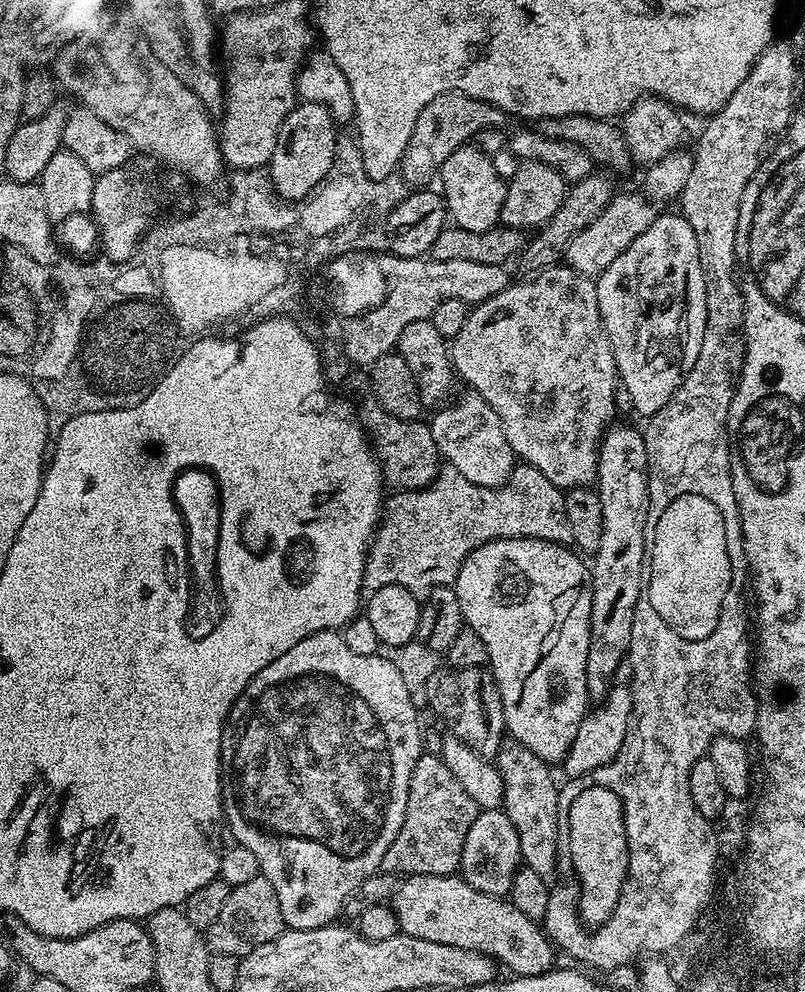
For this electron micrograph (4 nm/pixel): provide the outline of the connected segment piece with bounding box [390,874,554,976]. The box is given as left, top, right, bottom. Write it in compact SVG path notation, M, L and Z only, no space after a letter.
M418 874L417 876L405 875L403 879L397 883L396 893L392 896L390 907L394 915L398 918L400 931L405 932L406 935L413 936L414 938L426 938L426 942L442 942L442 946L458 946L462 950L481 952L483 956L491 956L499 965L504 967L505 964L510 970L509 973L518 976L537 976L543 972L551 972L554 967L554 961L552 961L552 948L554 949L553 941L537 921L526 918L526 914L522 914L522 910L518 910L518 906L514 906L512 901L505 897L482 894L482 890L474 890L474 886L470 886L466 883L464 877L459 874L453 874L451 876L435 876L434 874Z

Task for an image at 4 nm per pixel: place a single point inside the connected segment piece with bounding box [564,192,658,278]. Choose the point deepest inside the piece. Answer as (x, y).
(589, 252)

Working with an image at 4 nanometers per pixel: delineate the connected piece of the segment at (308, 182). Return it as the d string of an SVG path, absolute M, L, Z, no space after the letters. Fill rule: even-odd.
M309 100L297 103L290 110L286 122L278 130L278 142L272 155L272 163L267 165L271 185L280 200L298 200L304 202L314 190L314 186L326 177L331 163L335 160L335 144L338 125L332 119L326 106L315 104Z

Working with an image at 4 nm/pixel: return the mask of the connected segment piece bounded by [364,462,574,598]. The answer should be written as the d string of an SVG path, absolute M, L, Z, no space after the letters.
M517 463L511 479L499 488L475 485L456 468L444 466L429 487L418 488L415 492L396 490L391 495L383 505L382 519L368 546L364 567L364 587L368 590L382 586L406 586L410 594L421 598L429 596L435 588L455 585L458 570L462 570L462 562L466 562L466 558L478 546L491 540L534 538L565 546L573 543L574 533L566 516L565 493L552 484L541 470L528 463Z

